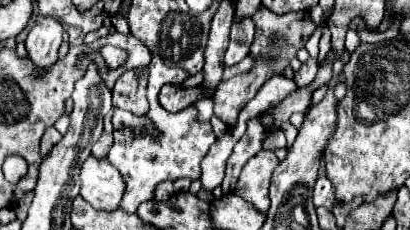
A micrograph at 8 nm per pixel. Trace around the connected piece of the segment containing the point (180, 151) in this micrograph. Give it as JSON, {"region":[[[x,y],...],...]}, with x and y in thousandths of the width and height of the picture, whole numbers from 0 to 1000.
{"region":[[[373,239],[363,274],[363,370],[359,370],[359,422],[363,422],[363,483],[354,491],[359,517],[368,517],[373,552],[383,561],[383,596],[373,596],[359,561],[339,596],[320,596],[320,578],[295,578],[276,570],[276,630],[266,648],[266,709],[285,735],[300,743],[310,822],[305,857],[295,874],[295,909],[310,926],[334,926],[334,900],[349,874],[368,874],[378,857],[378,813],[393,787],[427,787],[441,770],[456,778],[485,778],[490,761],[490,691],[510,657],[510,639],[524,622],[524,587],[515,561],[515,535],[490,535],[480,517],[480,474],[461,465],[446,474],[427,500],[412,500],[393,457],[388,457],[388,387],[402,361],[441,361],[461,335],[461,317],[441,291],[407,291],[393,248]]]}

